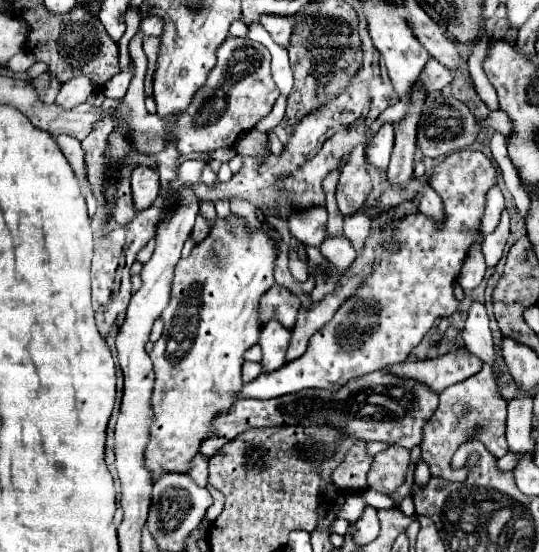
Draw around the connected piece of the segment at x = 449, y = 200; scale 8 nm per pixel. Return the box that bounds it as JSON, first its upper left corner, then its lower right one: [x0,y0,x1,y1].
[238,149,496,399]

